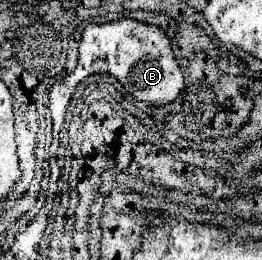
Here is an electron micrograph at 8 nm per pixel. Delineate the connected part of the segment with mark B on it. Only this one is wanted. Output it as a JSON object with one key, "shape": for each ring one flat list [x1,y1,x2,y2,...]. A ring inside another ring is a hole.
{"shape":[[128,17,110,23,90,23,84,27,80,37,76,69,68,77,56,81,49,92,48,108,53,129,62,125,62,115,72,98,74,87,92,73,112,73,136,101,146,101,150,105,172,103,184,87,182,69,172,53,170,37,164,29]]}

